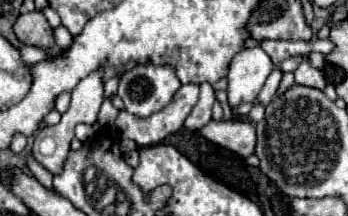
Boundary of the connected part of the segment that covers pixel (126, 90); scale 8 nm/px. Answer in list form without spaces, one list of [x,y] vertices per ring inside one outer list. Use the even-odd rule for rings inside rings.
[[[139,62],[121,76],[117,94],[123,100],[127,112],[147,118],[163,110],[179,86],[181,82],[173,66]]]

